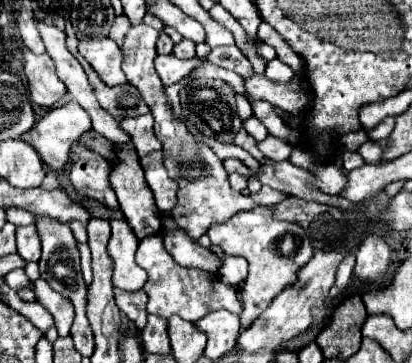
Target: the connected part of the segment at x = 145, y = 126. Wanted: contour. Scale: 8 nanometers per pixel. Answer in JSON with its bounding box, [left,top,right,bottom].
[121,114,161,158]

